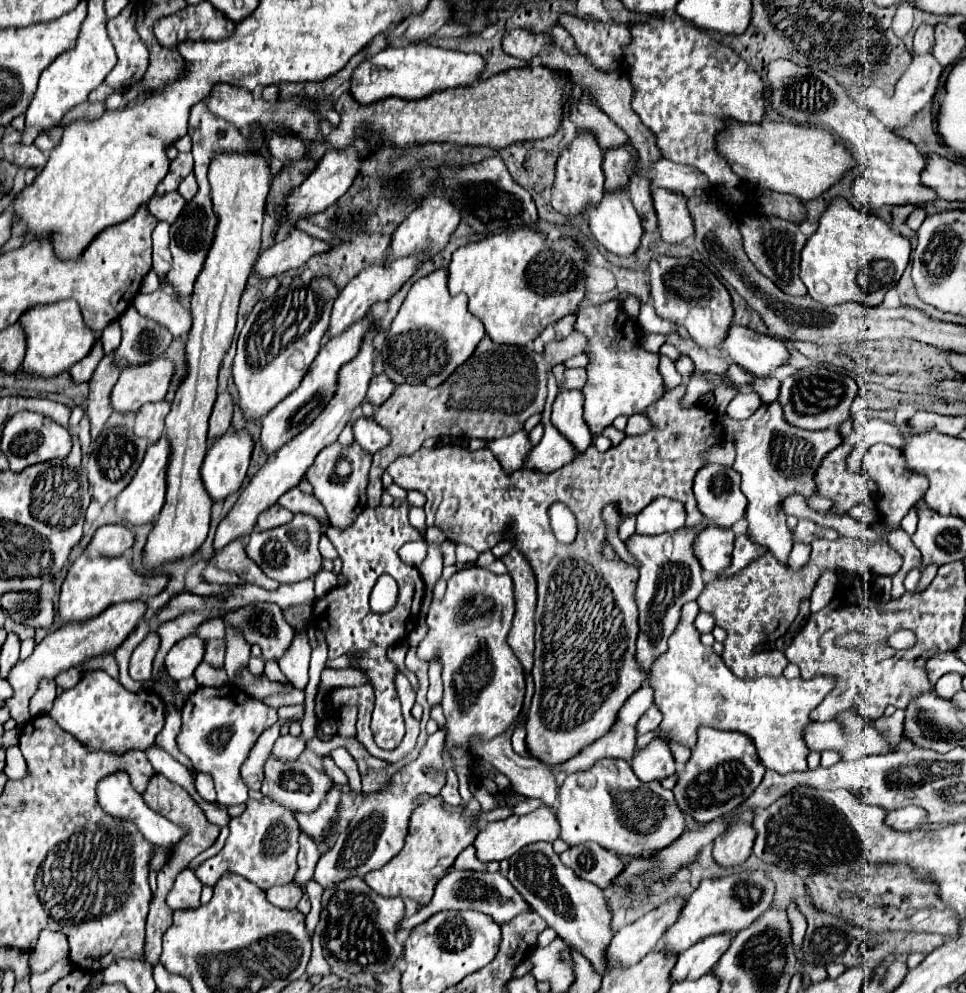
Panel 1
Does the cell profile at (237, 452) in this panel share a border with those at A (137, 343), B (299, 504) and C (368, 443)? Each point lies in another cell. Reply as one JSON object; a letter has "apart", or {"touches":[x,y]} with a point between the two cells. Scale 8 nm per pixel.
{"A":"apart","B":"apart","C":"apart"}

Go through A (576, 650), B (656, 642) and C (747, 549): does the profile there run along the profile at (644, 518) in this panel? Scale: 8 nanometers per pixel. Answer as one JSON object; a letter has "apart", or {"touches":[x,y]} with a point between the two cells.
{"A":{"touches":[670,499]},"B":{"touches":[658,534]},"C":"apart"}

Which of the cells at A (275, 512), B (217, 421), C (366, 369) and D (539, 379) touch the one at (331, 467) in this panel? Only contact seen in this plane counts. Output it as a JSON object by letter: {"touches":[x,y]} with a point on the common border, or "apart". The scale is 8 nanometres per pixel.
{"A":"apart","B":"apart","C":{"touches":[318,453]},"D":{"touches":[367,480]}}

